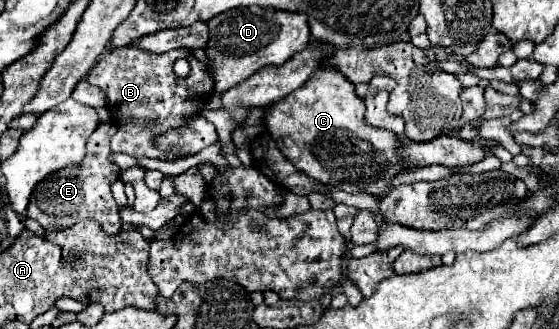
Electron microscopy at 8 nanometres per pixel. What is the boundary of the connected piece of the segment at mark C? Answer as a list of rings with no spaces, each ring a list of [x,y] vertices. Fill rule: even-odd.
[[[329,49],[329,55],[299,89],[267,107],[265,125],[279,151],[305,175],[347,193],[371,193],[377,197],[397,175],[393,145],[397,145],[399,137],[365,123],[363,99],[355,95],[353,83],[327,63],[333,59],[333,51]]]

